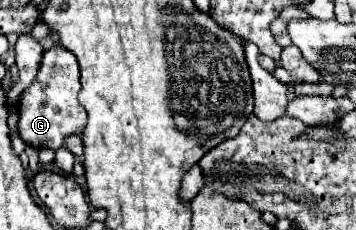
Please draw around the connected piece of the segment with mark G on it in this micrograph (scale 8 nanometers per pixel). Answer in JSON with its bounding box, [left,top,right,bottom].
[18,45,86,149]

